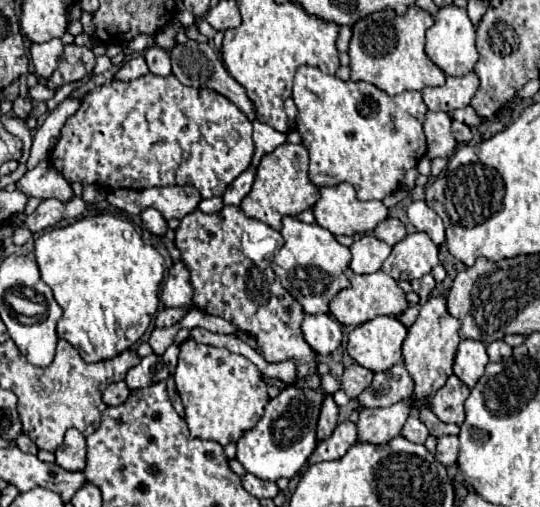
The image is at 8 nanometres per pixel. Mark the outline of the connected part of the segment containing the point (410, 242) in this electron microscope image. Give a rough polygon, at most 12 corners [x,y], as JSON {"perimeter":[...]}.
{"perimeter":[[425,232],[393,246],[383,272],[415,280],[439,264],[439,248]]}

